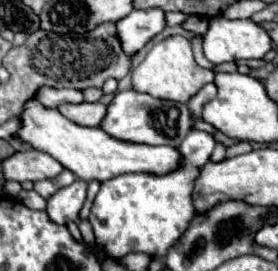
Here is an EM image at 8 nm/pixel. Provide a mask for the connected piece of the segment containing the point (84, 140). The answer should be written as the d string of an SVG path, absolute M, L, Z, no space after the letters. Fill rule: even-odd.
M29 100L23 116L23 128L19 130L19 138L29 142L33 148L49 152L57 158L67 170L71 170L81 180L111 180L121 174L153 174L165 176L181 166L183 156L173 146L149 146L149 144L131 144L125 140L115 140L107 136L101 128L83 128L71 120L67 120L59 110L45 108L39 100Z

